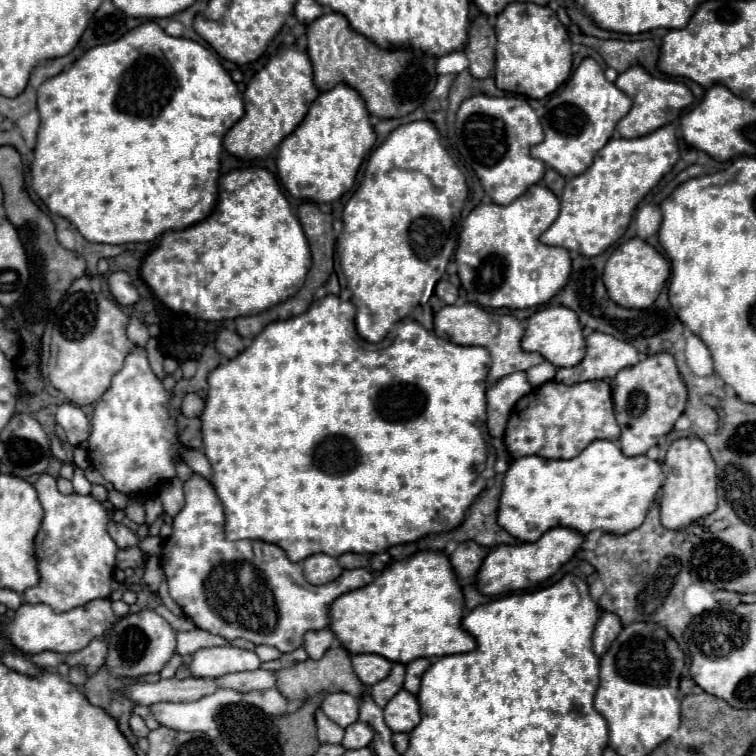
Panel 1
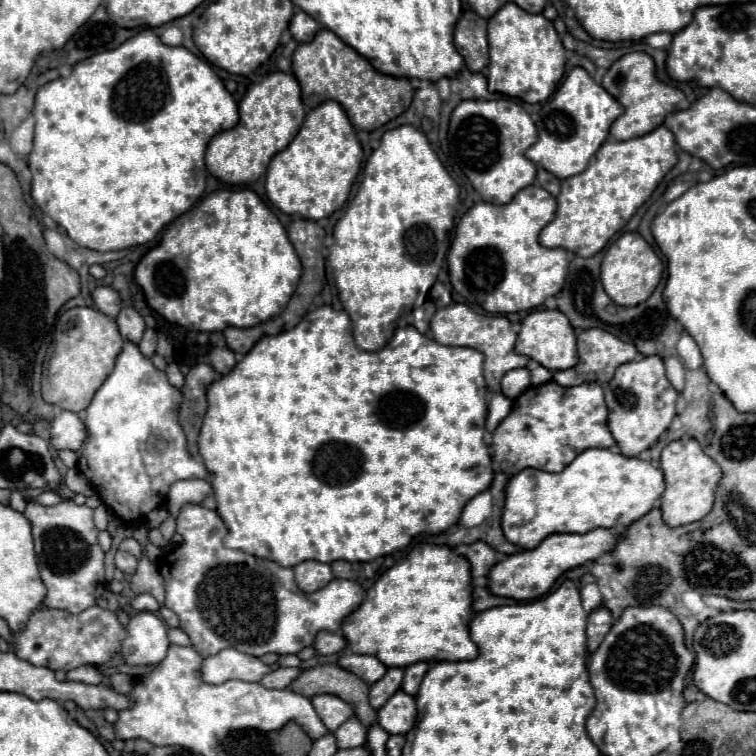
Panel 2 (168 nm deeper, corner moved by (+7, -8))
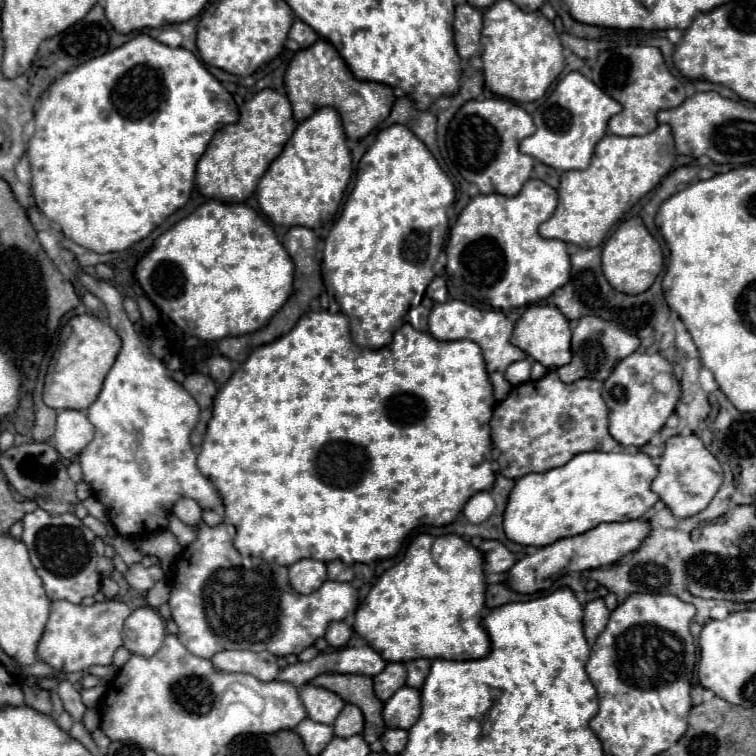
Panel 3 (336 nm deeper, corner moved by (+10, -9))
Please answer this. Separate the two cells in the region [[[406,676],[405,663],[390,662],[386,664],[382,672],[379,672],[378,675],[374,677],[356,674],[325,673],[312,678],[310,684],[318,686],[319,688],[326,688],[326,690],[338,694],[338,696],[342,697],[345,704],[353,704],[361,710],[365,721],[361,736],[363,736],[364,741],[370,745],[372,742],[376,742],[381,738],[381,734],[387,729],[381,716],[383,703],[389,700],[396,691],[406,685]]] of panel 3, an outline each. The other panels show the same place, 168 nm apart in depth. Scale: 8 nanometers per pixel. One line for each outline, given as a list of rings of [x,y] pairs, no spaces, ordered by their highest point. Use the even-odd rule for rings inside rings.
[[[402,662],[387,663],[382,672],[373,677],[373,688],[376,698],[386,702],[390,697],[406,685],[406,667]]]
[[[325,673],[312,678],[310,684],[338,694],[345,704],[353,704],[361,710],[365,721],[361,736],[367,744],[381,738],[387,726],[381,716],[383,702],[380,702],[374,693],[373,677]]]

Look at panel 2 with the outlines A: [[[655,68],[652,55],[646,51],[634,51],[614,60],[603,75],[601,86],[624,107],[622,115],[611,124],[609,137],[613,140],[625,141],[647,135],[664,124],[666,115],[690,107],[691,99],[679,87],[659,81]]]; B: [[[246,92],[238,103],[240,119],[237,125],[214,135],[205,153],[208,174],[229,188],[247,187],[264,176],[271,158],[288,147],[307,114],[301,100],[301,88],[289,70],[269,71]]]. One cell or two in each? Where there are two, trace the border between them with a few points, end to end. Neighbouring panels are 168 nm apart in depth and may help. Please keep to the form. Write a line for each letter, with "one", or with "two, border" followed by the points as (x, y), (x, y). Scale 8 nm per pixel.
A: one
B: one

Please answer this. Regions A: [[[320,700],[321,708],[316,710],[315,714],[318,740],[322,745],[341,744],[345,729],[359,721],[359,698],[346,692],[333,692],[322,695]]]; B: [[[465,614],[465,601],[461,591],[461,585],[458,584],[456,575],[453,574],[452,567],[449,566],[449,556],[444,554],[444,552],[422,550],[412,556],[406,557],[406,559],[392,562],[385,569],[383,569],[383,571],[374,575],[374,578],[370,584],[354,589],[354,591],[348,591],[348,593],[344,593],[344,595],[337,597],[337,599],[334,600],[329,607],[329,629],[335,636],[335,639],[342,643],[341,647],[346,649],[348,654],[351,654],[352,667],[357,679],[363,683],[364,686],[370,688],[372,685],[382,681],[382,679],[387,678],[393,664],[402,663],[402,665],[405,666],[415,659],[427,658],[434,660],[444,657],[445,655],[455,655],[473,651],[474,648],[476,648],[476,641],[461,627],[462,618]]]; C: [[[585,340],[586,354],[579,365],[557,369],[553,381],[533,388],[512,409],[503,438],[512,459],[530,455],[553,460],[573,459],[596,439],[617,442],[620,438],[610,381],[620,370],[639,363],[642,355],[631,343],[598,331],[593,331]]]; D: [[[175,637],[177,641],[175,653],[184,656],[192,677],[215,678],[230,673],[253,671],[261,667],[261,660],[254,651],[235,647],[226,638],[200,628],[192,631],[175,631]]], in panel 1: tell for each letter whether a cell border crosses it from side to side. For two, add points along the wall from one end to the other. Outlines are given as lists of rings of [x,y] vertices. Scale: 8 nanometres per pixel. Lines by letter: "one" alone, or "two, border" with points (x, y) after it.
A: two, border (321, 708), (330, 719), (344, 729)
B: two, border (351, 656), (358, 653), (379, 654), (392, 664)
C: two, border (554, 380), (569, 385), (594, 379), (607, 379), (609, 381)
D: two, border (231, 645), (200, 647), (185, 658)

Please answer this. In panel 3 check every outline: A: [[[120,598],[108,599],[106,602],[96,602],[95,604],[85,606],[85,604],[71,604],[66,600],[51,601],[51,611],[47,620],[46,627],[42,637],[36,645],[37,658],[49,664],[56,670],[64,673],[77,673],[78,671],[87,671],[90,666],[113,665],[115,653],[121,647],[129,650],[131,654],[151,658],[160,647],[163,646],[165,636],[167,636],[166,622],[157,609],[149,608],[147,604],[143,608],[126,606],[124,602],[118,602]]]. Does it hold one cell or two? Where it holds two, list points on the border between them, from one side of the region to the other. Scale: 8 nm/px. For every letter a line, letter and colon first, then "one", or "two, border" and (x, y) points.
A: two, border (133, 608), (123, 622), (121, 637), (123, 646)

